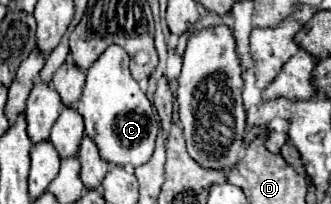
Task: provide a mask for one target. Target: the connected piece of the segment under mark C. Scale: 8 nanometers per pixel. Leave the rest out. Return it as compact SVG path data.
M110 46L88 68L88 72L86 72L86 86L84 86L82 98L76 102L76 110L84 118L86 136L92 136L92 140L96 142L96 146L100 150L102 160L106 160L110 164L120 164L120 166L132 166L132 168L136 168L136 166L140 166L140 164L150 160L150 156L154 152L154 142L156 142L156 134L158 134L160 122L154 116L150 100L146 98L144 92L140 92L138 82L128 72L128 54L124 52L124 48Z

